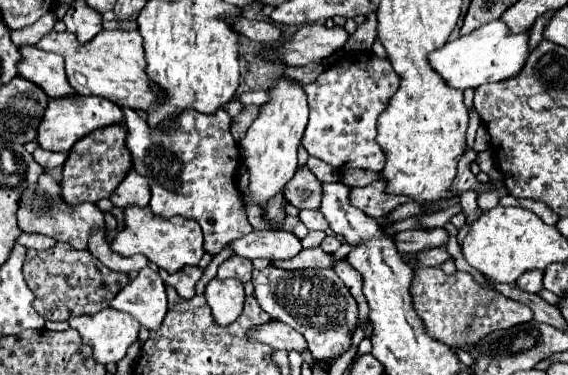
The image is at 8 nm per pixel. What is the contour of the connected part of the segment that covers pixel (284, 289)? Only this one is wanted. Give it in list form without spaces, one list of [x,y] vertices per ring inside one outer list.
[[[265,267],[263,271],[253,271],[251,279],[255,287],[255,299],[267,311],[275,321],[283,321],[291,325],[295,331],[299,331],[309,345],[309,351],[315,359],[329,359],[329,357],[339,357],[351,347],[351,337],[349,331],[353,325],[357,325],[357,301],[351,297],[349,289],[345,283],[337,277],[333,269],[295,269],[295,271],[285,271],[279,267]]]

